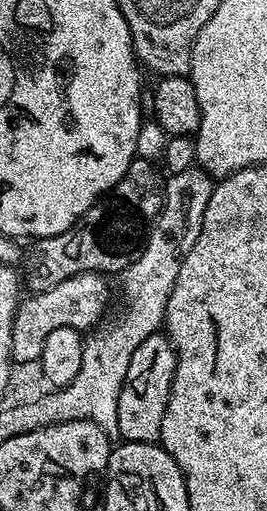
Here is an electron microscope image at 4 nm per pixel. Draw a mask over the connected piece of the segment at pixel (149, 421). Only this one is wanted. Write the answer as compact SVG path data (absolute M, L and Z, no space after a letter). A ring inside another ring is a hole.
M166 333L150 334L141 340L141 344L137 344L137 352L133 352L133 360L129 360L129 372L125 372L121 396L117 396L117 428L122 441L159 442L161 420L165 420L165 408L169 404L174 375L175 346Z

